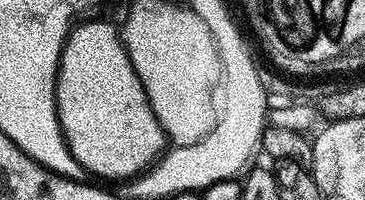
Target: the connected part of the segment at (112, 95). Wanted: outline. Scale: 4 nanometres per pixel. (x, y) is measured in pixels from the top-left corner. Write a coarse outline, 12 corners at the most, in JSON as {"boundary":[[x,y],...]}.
{"boundary":[[106,19],[76,24],[55,106],[86,172],[115,183],[173,137]]}

